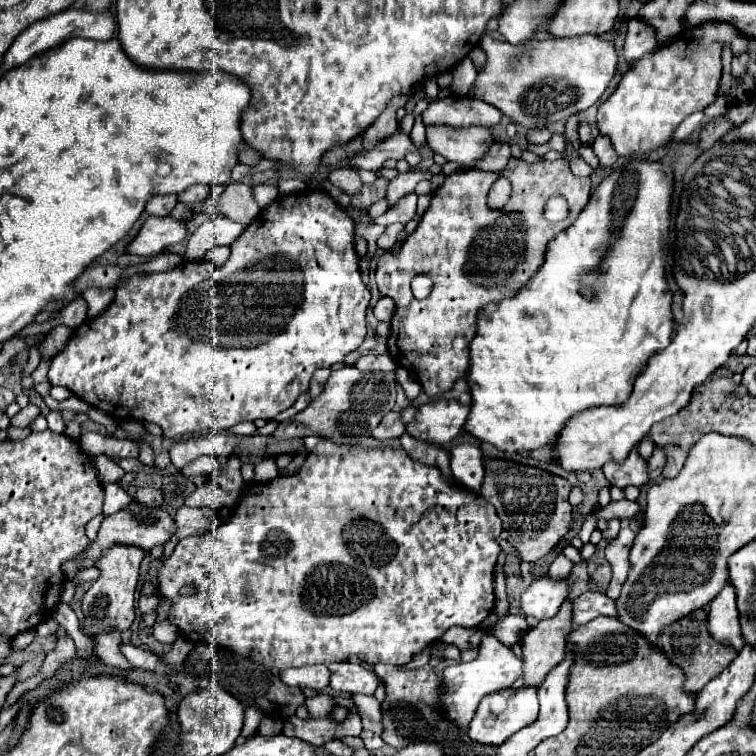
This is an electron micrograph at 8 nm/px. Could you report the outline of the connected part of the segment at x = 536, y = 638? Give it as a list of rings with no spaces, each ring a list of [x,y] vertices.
[[[564,601],[558,615],[540,621],[536,627],[528,629],[522,637],[524,647],[524,685],[536,687],[544,681],[548,671],[562,661],[566,655],[568,635],[574,627],[570,617],[572,603]]]

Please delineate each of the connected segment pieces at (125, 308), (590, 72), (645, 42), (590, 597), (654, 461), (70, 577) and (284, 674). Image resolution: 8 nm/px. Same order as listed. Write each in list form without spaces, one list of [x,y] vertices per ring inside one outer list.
[[[302,191],[286,197],[278,197],[246,227],[246,231],[230,245],[230,259],[222,267],[214,267],[210,261],[182,261],[174,269],[164,273],[136,273],[116,287],[116,297],[110,307],[94,317],[86,319],[74,329],[70,341],[62,351],[50,359],[48,379],[52,385],[68,387],[76,397],[86,401],[90,407],[104,411],[114,419],[136,419],[148,421],[162,427],[164,437],[184,439],[200,437],[210,431],[228,431],[242,421],[274,419],[278,413],[294,405],[298,395],[308,393],[310,379],[316,369],[332,367],[352,351],[356,351],[366,337],[366,309],[370,305],[370,291],[360,279],[360,257],[354,249],[354,221],[352,217],[326,193],[326,191]]]
[[[486,35],[482,47],[488,63],[478,71],[472,87],[474,97],[498,107],[524,129],[542,129],[558,121],[564,123],[570,115],[590,109],[610,85],[618,63],[614,45],[594,35],[548,41],[534,39],[524,47],[512,47]]]
[[[630,19],[628,23],[628,33],[624,39],[624,57],[628,63],[638,61],[644,53],[656,49],[658,43],[654,39],[654,31],[644,25],[640,19]]]
[[[586,591],[574,599],[574,623],[584,625],[600,615],[618,615],[616,601],[598,591]]]
[[[654,449],[652,457],[648,459],[648,475],[650,475],[650,481],[656,481],[658,477],[662,477],[662,469],[666,465],[666,455],[664,455],[664,449]]]
[[[132,501],[126,509],[120,509],[118,513],[112,513],[112,515],[108,515],[102,521],[98,537],[82,551],[80,557],[76,557],[72,561],[66,561],[62,565],[64,579],[66,581],[74,581],[74,577],[76,577],[78,571],[82,571],[86,567],[94,567],[96,561],[102,557],[102,553],[106,553],[108,549],[112,549],[112,545],[134,545],[134,547],[140,547],[140,549],[148,551],[154,545],[164,545],[172,537],[174,531],[176,531],[176,525],[174,525],[174,521],[172,521],[172,517],[168,515],[166,509],[150,509],[150,507],[140,505],[138,501]]]
[[[306,665],[306,667],[296,667],[296,669],[284,669],[280,671],[280,677],[286,685],[322,691],[324,687],[328,687],[330,671],[326,665]]]

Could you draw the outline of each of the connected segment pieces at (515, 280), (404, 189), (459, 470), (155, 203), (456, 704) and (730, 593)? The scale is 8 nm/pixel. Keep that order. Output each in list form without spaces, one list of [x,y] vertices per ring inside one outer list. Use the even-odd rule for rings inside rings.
[[[512,157],[508,161],[508,169],[502,175],[508,177],[508,181],[512,183],[510,201],[502,209],[490,209],[486,203],[488,191],[496,181],[496,173],[488,173],[480,169],[462,169],[448,175],[442,187],[438,187],[436,193],[432,195],[430,207],[422,215],[416,231],[408,235],[406,241],[402,243],[400,253],[394,255],[386,251],[378,259],[378,267],[376,267],[378,289],[382,295],[392,297],[396,303],[388,351],[398,365],[406,367],[412,375],[416,375],[416,379],[430,397],[450,391],[452,385],[468,373],[468,347],[478,329],[476,321],[480,309],[492,301],[504,301],[506,297],[518,293],[530,281],[530,277],[542,267],[548,241],[554,239],[568,225],[572,225],[590,199],[590,189],[592,189],[590,177],[572,175],[566,159],[526,163],[522,159]],[[552,195],[562,195],[570,205],[568,217],[560,223],[552,223],[544,217],[546,201]],[[416,275],[426,275],[434,283],[432,293],[426,299],[416,299],[412,295],[410,283]]]
[[[412,171],[410,173],[400,173],[396,179],[392,179],[390,185],[388,185],[388,191],[386,191],[388,205],[394,207],[398,203],[398,199],[412,193],[416,183],[422,181],[422,179],[426,179],[426,173],[412,173]]]
[[[470,443],[456,445],[450,451],[450,469],[452,469],[454,479],[460,485],[464,485],[472,491],[480,491],[482,477],[484,477],[480,447],[470,445]]]
[[[158,195],[158,197],[152,197],[146,205],[146,213],[148,215],[156,215],[156,217],[164,217],[164,215],[170,215],[174,205],[178,203],[178,197],[176,195]]]
[[[492,635],[482,637],[482,641],[480,641],[480,655],[474,661],[452,663],[452,665],[448,665],[444,669],[444,679],[442,681],[444,681],[444,687],[446,687],[446,693],[444,693],[444,697],[440,701],[442,709],[444,709],[448,719],[458,723],[458,727],[468,729],[468,723],[472,721],[480,699],[484,695],[488,695],[488,693],[512,687],[514,681],[520,675],[522,675],[522,659],[514,655],[512,647],[504,645],[502,641],[498,641]]]
[[[724,585],[724,589],[716,595],[716,599],[710,603],[710,615],[708,615],[708,629],[710,635],[722,643],[730,645],[736,651],[742,649],[742,629],[738,621],[738,605],[736,605],[736,593],[732,585]]]

